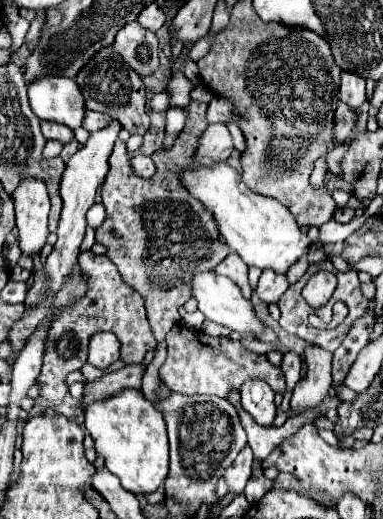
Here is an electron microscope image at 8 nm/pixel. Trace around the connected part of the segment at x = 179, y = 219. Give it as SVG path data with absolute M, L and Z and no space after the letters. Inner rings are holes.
M198 101L186 105L188 119L174 147L151 155L156 172L150 179L136 177L130 171L130 155L124 141L114 143L110 171L102 183L106 219L96 231L96 241L106 245L106 255L118 267L122 281L144 297L156 341L164 341L164 335L180 323L178 309L192 297L188 287L190 279L204 269L214 269L228 255L228 247L220 241L210 209L190 195L190 191L182 185L182 171L174 169L178 163L186 163L192 157L196 139L208 127L206 107L206 103Z

